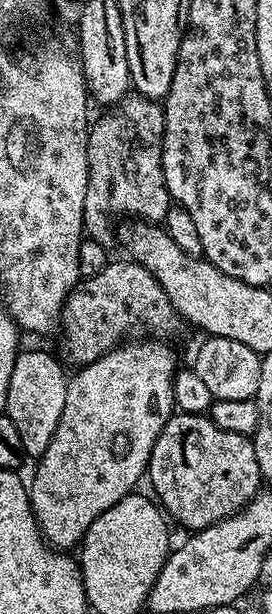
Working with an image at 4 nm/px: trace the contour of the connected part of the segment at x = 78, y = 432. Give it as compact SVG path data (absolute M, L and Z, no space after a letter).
M146 340L150 342L134 342L123 344L116 350L110 350L104 356L100 356L95 362L89 362L86 366L81 367L77 371L78 374L69 379L67 388L67 396L64 401L64 410L60 415L60 424L56 424L56 432L52 436L52 440L48 444L48 448L43 452L42 457L37 459L36 466L38 471L34 474L34 479L29 479L28 489L30 491L30 507L34 513L34 519L38 522L38 527L42 533L42 537L54 547L55 550L70 552L81 543L82 537L88 532L88 528L92 528L94 521L104 512L108 512L108 508L112 508L112 504L116 504L120 500L124 500L124 496L135 493L138 481L143 481L144 475L147 473L150 465L150 457L152 456L152 448L156 444L156 440L160 436L160 432L164 428L164 424L168 424L171 414L175 413L174 404L174 376L179 369L180 363L174 355L174 350L169 346L166 340Z

